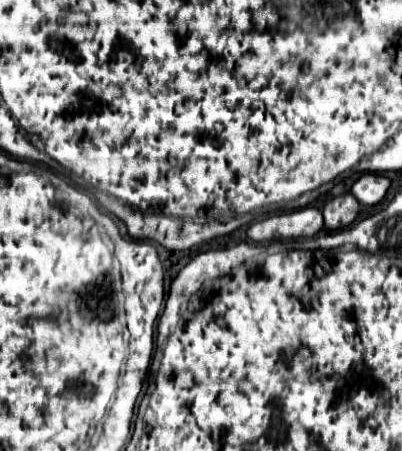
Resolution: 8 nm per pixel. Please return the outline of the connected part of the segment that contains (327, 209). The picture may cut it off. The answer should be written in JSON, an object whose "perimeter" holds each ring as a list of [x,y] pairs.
{"perimeter":[[[352,194],[338,196],[324,206],[324,226],[328,230],[340,230],[350,226],[360,212],[360,202]]]}

